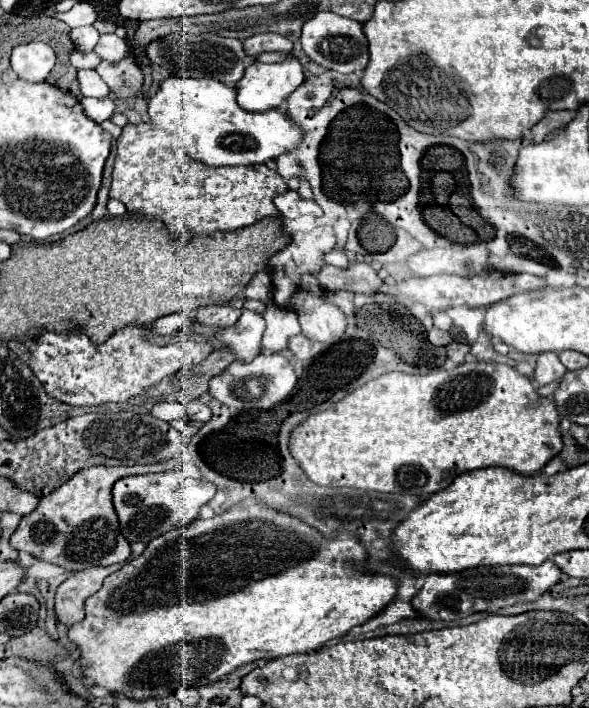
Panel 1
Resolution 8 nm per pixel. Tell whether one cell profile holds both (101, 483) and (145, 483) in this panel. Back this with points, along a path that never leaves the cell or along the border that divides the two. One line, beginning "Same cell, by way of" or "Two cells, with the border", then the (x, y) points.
Two cells, with the border (131, 545), (121, 533), (118, 515), (114, 510), (112, 502), (112, 488), (120, 478), (125, 478), (126, 476), (164, 471)

